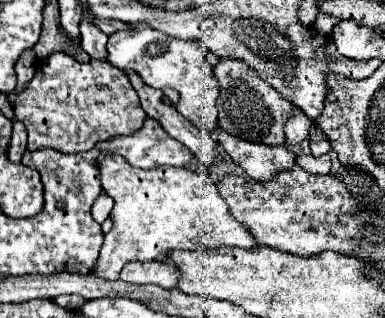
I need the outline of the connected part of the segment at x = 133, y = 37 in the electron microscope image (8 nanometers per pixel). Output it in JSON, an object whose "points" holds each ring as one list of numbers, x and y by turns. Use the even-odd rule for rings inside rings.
{"points":[[132,26,130,30,120,30,108,38,108,56,106,62,122,72,132,70,136,72,144,84,155,89,176,88,180,92,178,110,184,118,196,124,202,132,212,134,216,130,216,98,218,98,218,84,212,76,212,66,204,58,206,50,198,42,174,40,162,32,156,32,148,26],[166,60,166,76,158,76,160,62]]}

